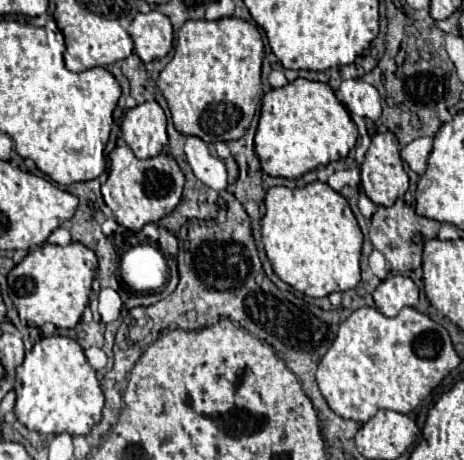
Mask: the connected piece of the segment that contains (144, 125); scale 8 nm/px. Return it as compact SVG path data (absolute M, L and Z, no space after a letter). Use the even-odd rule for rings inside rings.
M156 101L128 109L122 121L122 135L138 159L156 157L168 143L164 109Z

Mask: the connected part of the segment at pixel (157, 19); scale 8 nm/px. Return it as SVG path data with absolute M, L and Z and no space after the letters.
M150 11L146 15L138 13L134 17L134 21L130 23L128 33L134 41L136 55L144 63L166 57L174 43L172 23L166 15L162 15L158 11Z

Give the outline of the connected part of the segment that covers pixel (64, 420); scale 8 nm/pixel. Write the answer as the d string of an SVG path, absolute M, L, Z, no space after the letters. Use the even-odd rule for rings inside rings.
M44 337L30 351L22 365L16 367L16 405L14 413L18 421L30 431L42 435L88 435L100 421L104 407L104 393L96 379L96 371L84 357L82 347L70 337Z

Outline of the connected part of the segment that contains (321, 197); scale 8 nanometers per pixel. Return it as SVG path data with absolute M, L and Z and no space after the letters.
M312 181L306 187L270 187L264 199L266 213L262 217L262 243L274 267L274 273L290 287L308 297L326 297L334 291L354 289L360 281L360 251L362 231L350 211L348 201L322 181Z

